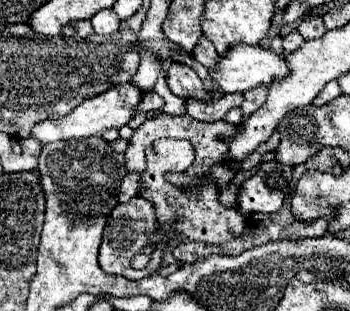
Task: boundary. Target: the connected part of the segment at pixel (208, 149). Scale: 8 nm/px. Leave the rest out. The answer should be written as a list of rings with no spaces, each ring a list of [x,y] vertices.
[[[159,114],[157,118],[151,118],[147,120],[145,124],[141,124],[133,138],[131,138],[131,144],[125,152],[127,156],[127,172],[139,172],[143,174],[147,170],[147,160],[145,160],[145,150],[153,144],[153,140],[159,140],[159,138],[183,138],[183,140],[189,140],[197,152],[197,158],[195,162],[191,164],[191,168],[183,174],[179,172],[167,172],[167,180],[175,186],[183,186],[183,184],[193,184],[193,180],[197,180],[197,176],[205,176],[205,172],[209,172],[209,168],[213,168],[213,164],[217,164],[217,160],[221,160],[221,156],[225,156],[225,152],[229,152],[229,146],[225,144],[225,138],[233,136],[235,134],[235,126],[227,124],[225,120],[217,120],[217,122],[197,122],[197,120],[191,120],[187,114],[183,116],[171,116],[171,114]]]

